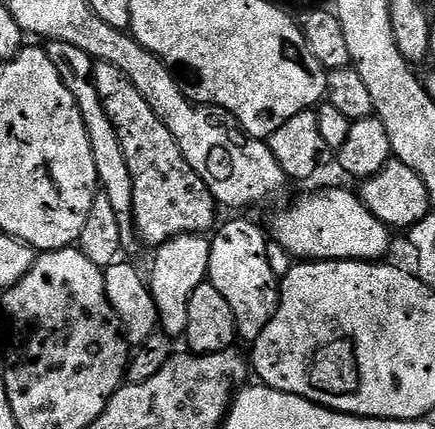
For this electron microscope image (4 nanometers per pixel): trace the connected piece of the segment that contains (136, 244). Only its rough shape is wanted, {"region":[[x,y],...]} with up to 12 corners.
{"region":[[74,43],[46,48],[74,95],[96,180],[110,199],[125,254],[142,249],[134,183],[118,131],[94,87],[93,59]]}

